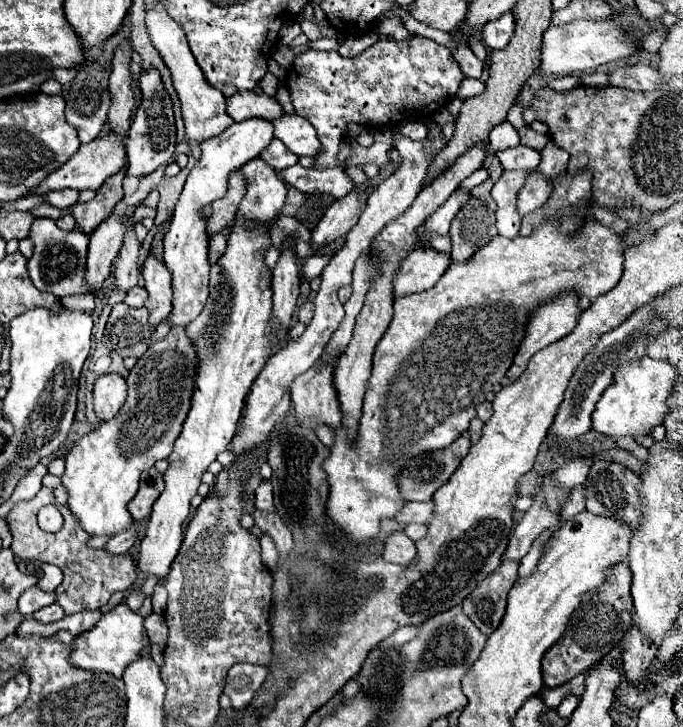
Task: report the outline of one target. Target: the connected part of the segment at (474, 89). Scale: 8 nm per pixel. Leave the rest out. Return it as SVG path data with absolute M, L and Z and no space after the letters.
M465 77L461 81L461 87L457 91L457 97L459 99L467 99L467 97L475 97L477 93L481 93L485 89L485 85L479 81L479 79L471 79L471 77Z

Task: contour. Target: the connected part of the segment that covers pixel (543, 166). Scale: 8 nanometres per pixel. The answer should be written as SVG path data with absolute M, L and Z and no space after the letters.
M549 141L543 149L543 159L537 167L537 171L543 171L547 179L553 179L561 173L565 173L565 155L561 155L561 147L555 147L553 141Z

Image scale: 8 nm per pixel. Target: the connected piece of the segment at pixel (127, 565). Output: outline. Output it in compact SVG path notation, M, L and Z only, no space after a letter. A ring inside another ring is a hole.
M43 487L33 499L21 501L21 503L17 503L11 509L11 513L7 515L7 523L9 523L11 533L13 533L11 551L21 561L51 563L51 565L57 565L63 571L63 583L55 589L55 595L57 595L57 603L65 609L65 613L71 615L71 613L81 613L81 611L89 611L89 609L99 609L99 607L103 607L109 601L109 597L115 591L131 589L135 585L135 581L137 581L135 559L129 553L125 553L125 555L111 555L111 553L107 553L103 549L101 551L89 549L87 547L89 535L77 525L75 517L67 509L67 505L59 505L59 511L61 511L61 515L65 519L61 531L47 533L47 531L39 529L39 525L37 525L37 511L43 505L49 505L49 503L51 505L59 505L55 501L53 491Z

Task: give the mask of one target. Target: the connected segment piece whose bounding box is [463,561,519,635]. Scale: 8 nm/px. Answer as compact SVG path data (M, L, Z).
M503 561L503 565L487 575L487 579L483 579L463 601L463 611L483 635L491 635L499 627L499 621L505 615L507 593L517 579L517 567L517 561Z

